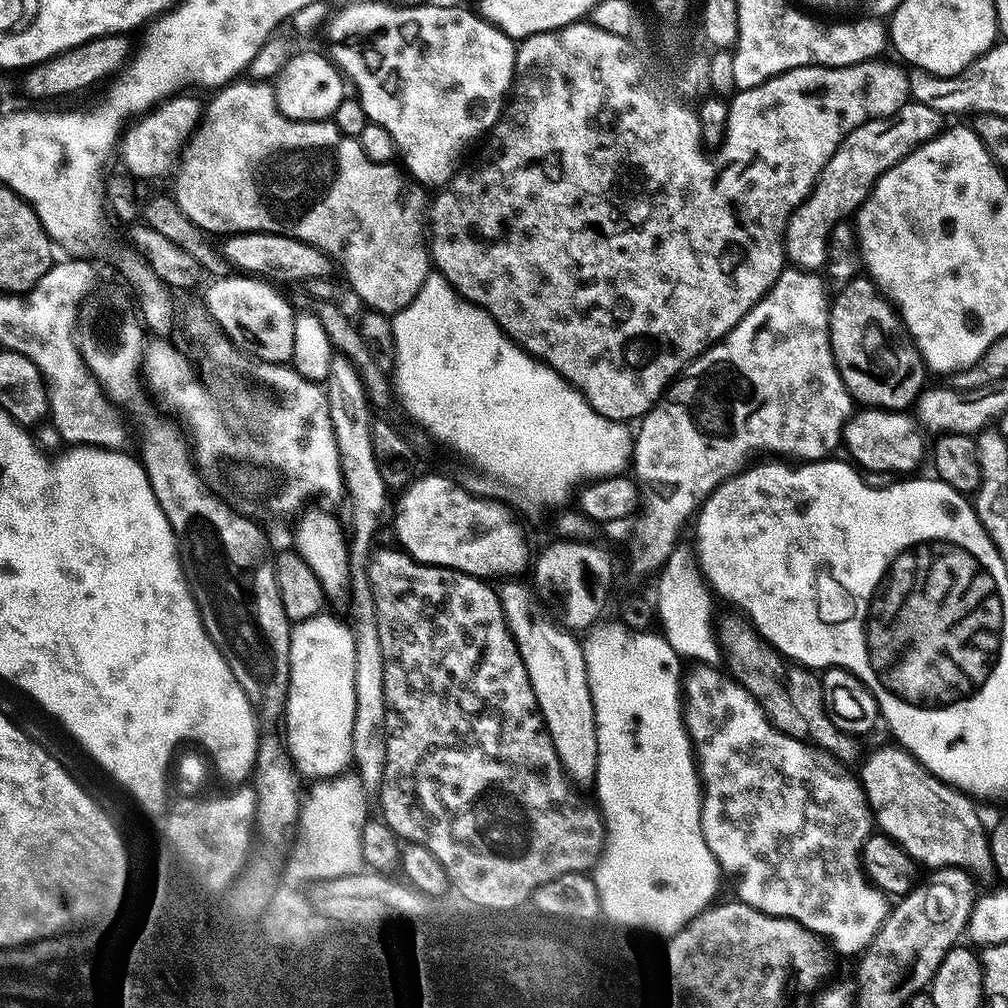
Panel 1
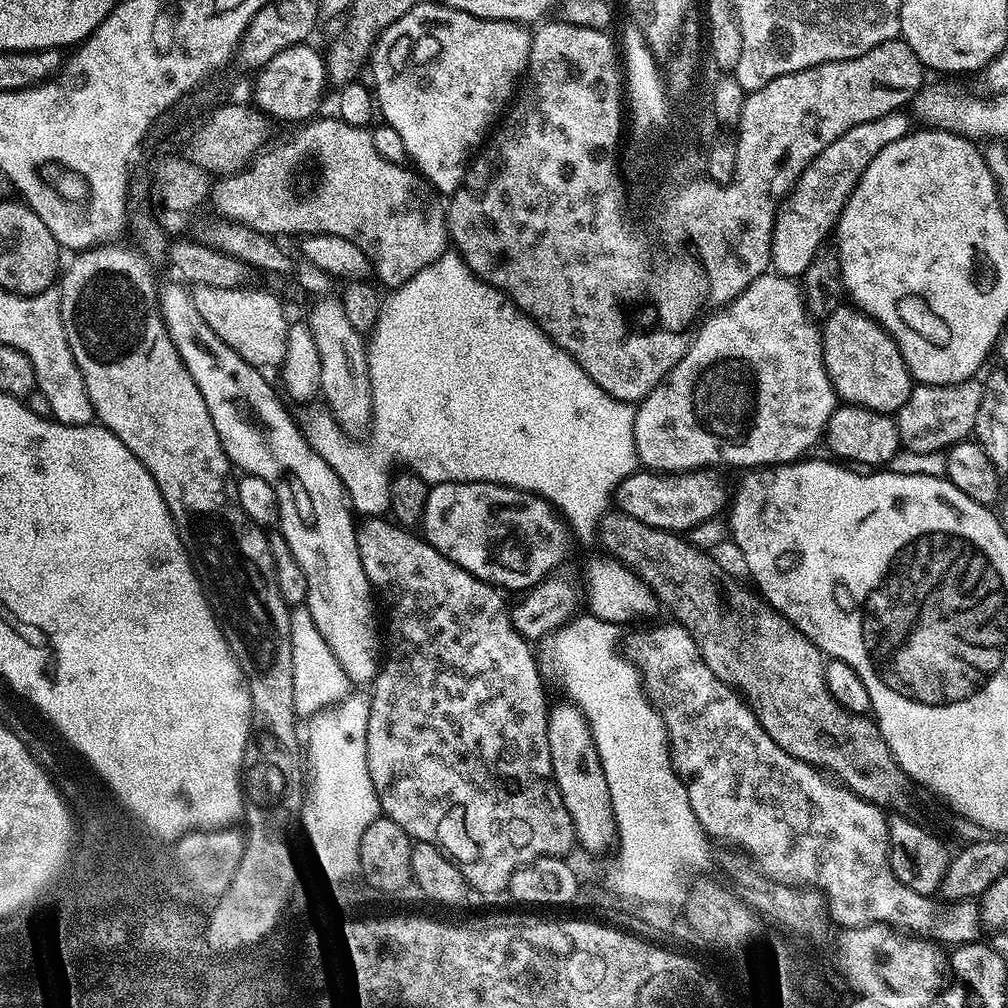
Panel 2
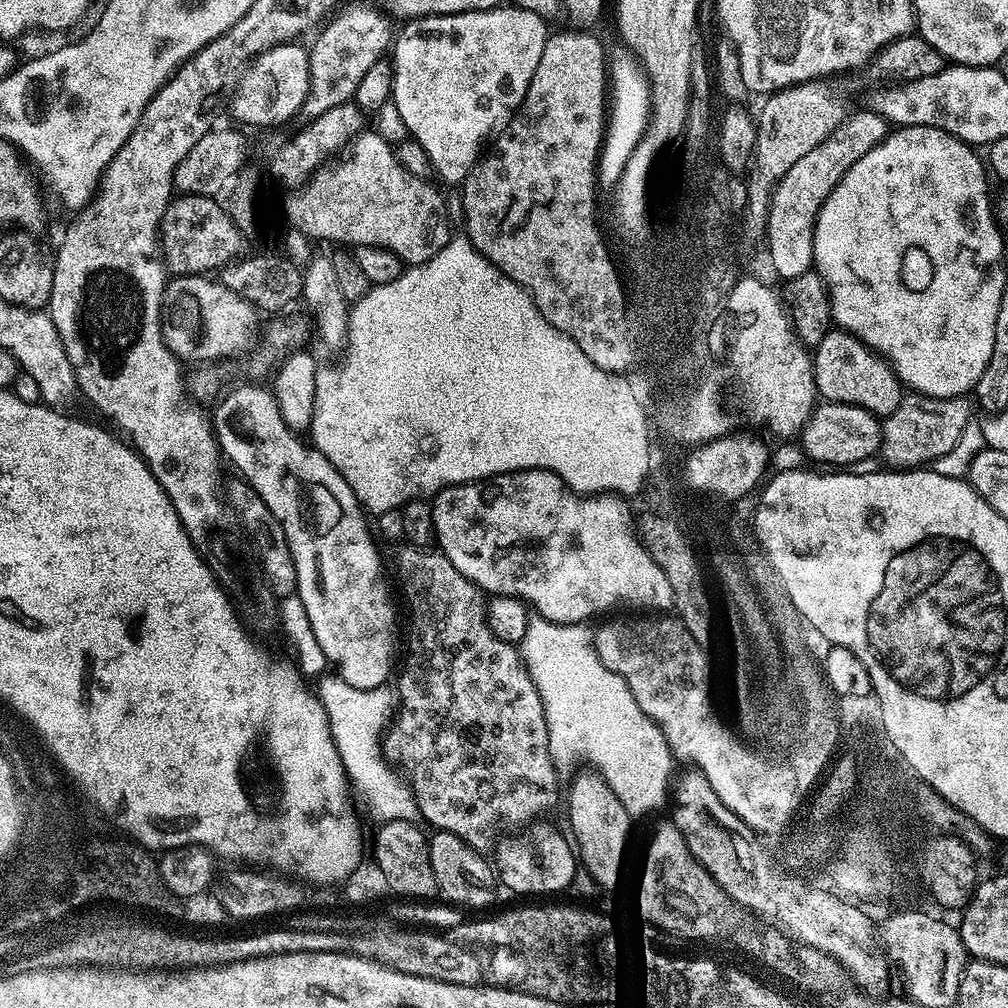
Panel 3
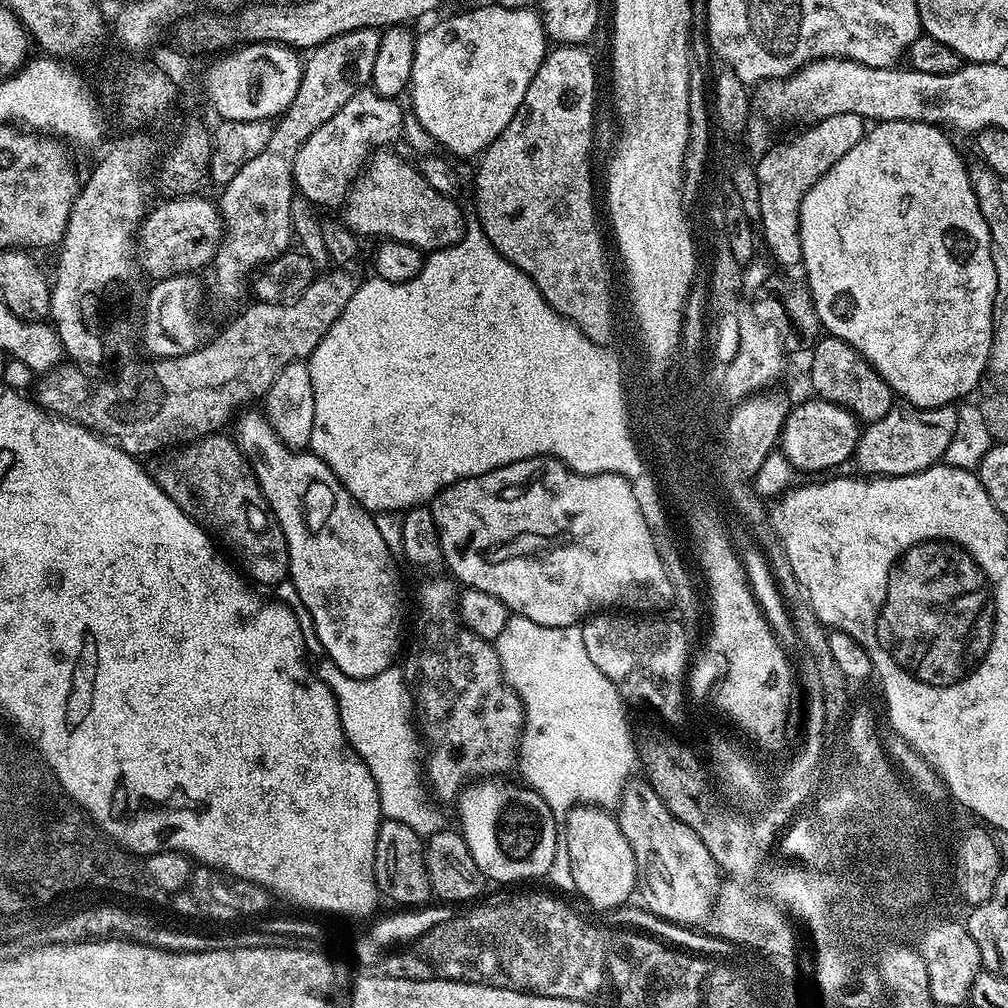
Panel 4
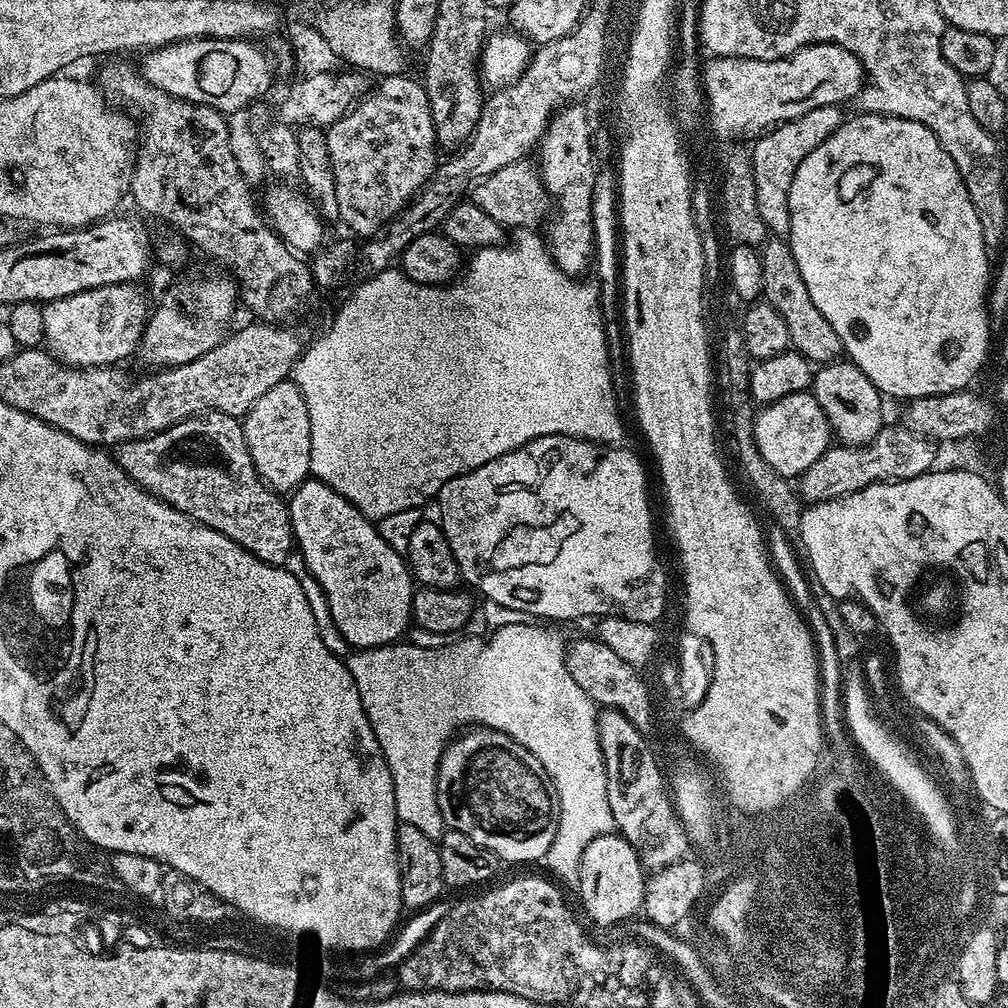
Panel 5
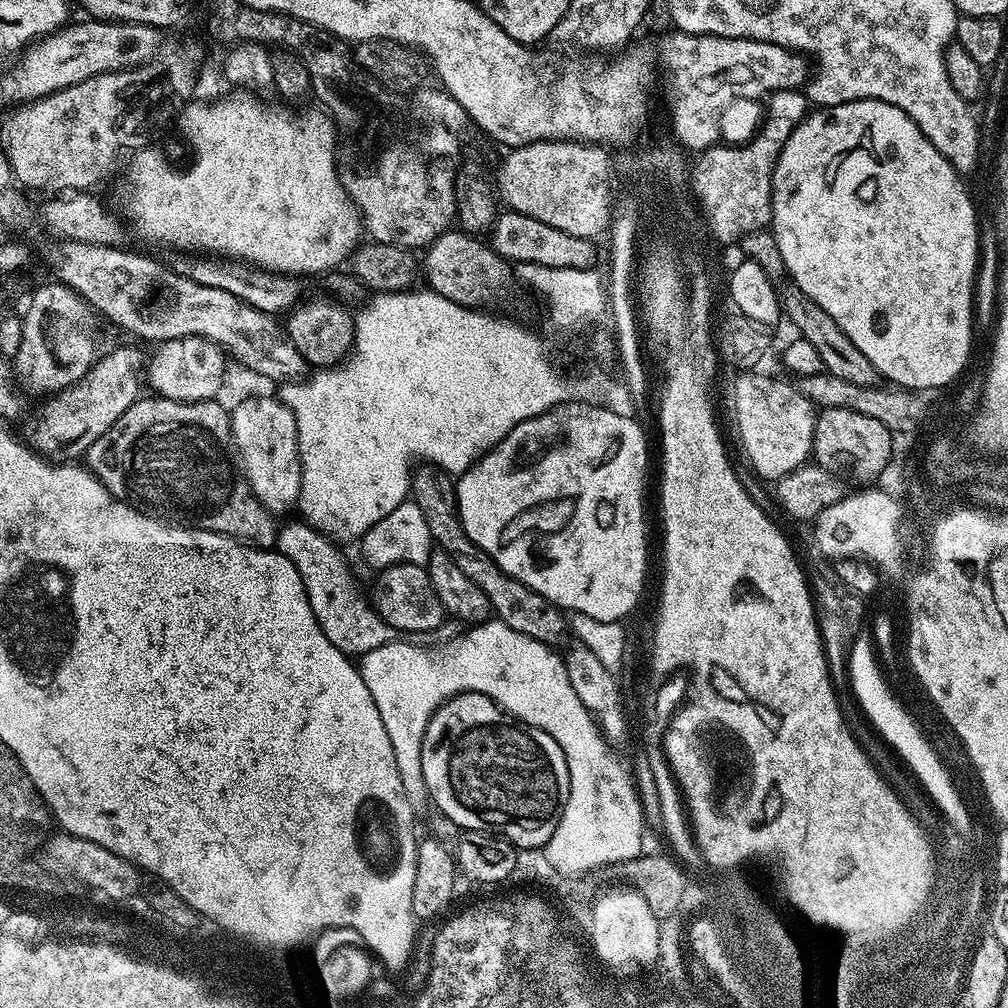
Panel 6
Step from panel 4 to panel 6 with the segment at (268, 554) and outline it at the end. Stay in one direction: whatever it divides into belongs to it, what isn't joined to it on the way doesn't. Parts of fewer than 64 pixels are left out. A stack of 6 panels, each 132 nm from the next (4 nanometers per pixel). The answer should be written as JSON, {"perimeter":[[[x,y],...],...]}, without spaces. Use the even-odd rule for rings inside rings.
{"perimeter":[[[161,398],[136,400],[98,438],[86,453],[86,464],[92,475],[103,482],[104,488],[141,510],[147,510],[177,526],[201,528],[203,532],[217,532],[233,540],[251,542],[255,547],[275,549],[278,520],[252,492],[248,478],[238,467],[236,442],[232,439],[230,412],[216,404],[215,399],[204,401],[174,401]]]}

